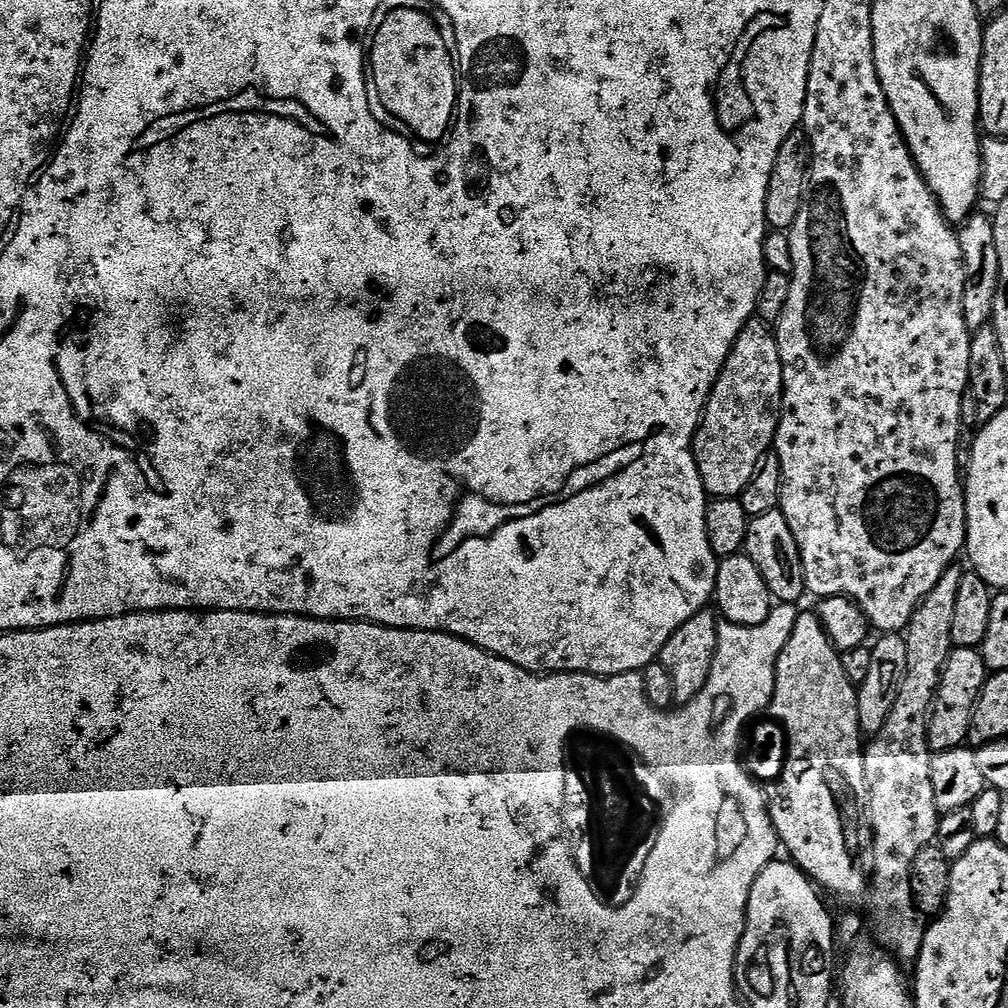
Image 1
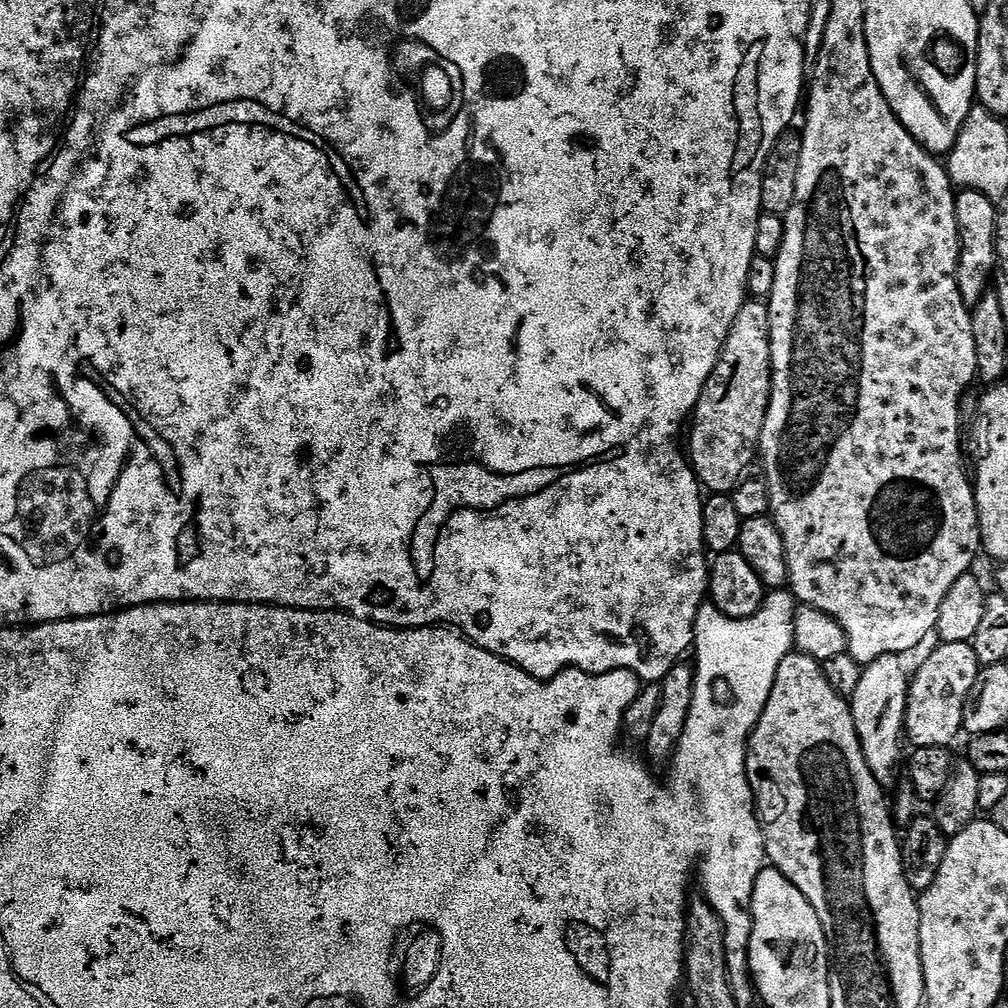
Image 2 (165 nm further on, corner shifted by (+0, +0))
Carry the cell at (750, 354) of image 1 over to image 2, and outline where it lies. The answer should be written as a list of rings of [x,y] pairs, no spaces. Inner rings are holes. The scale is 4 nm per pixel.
[[[749,299],[738,310],[736,321],[728,332],[728,340],[720,351],[720,363],[710,374],[696,407],[690,417],[692,433],[688,436],[688,452],[692,470],[697,480],[709,493],[728,494],[736,484],[744,468],[749,467],[748,451],[757,443],[769,408],[772,387],[771,342],[768,334],[768,305]]]

